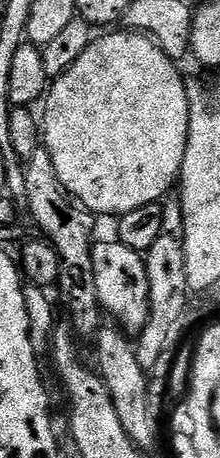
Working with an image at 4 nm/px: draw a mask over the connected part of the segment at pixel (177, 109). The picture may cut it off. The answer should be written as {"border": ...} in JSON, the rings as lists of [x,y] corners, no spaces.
{"border":[[[107,31],[104,37],[96,36],[89,47],[85,47],[85,52],[81,54],[81,59],[69,67],[60,77],[54,78],[50,82],[45,94],[47,106],[41,113],[41,145],[49,151],[49,159],[53,159],[53,171],[61,183],[64,193],[74,199],[82,208],[92,215],[100,213],[103,217],[118,218],[129,211],[137,211],[137,207],[145,207],[154,201],[162,202],[168,196],[167,193],[176,188],[181,163],[185,159],[185,147],[189,139],[189,99],[187,98],[187,81],[179,74],[180,66],[171,60],[161,47],[157,47],[154,41],[141,33],[134,31]]]}

